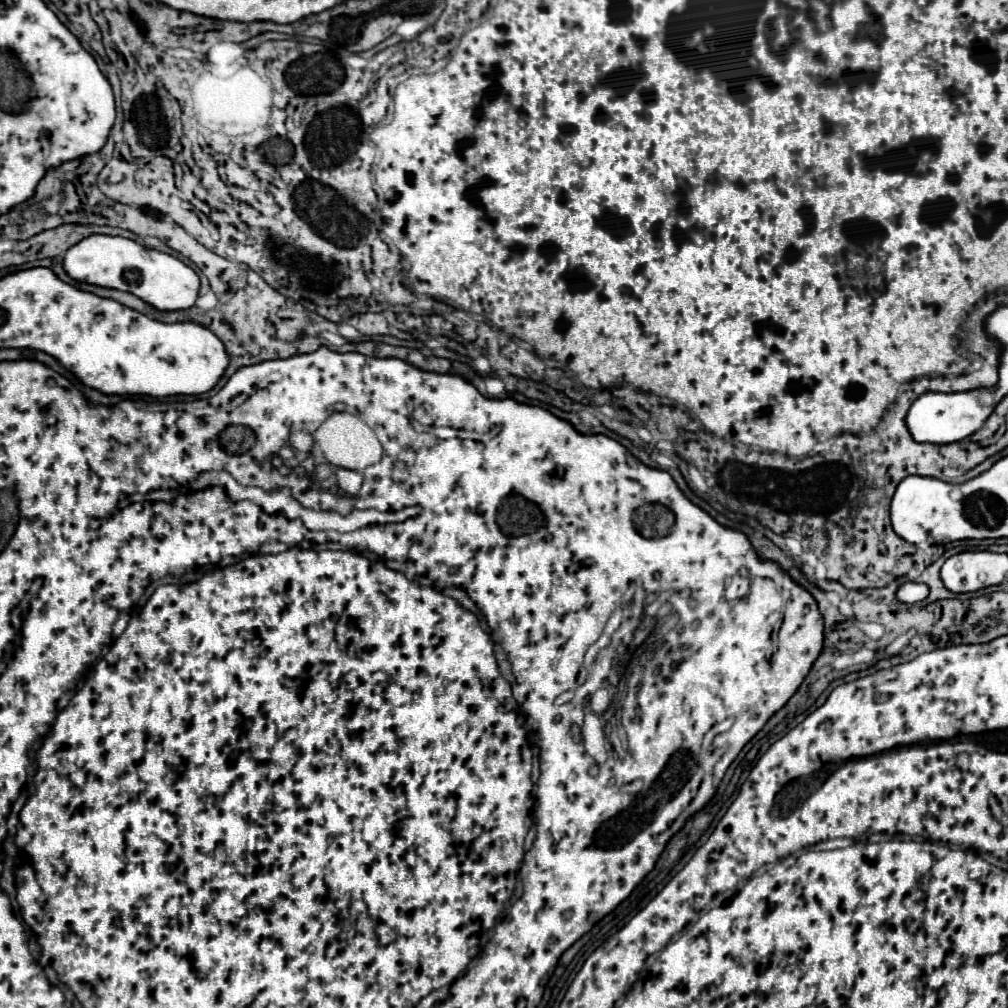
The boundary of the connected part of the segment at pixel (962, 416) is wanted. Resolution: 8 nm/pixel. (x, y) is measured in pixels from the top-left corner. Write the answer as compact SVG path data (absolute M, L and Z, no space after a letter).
M977 388L977 390L969 390L969 392L951 392L951 394L925 392L921 398L917 398L913 402L913 406L909 408L909 414L905 418L913 440L949 444L949 442L963 440L967 434L979 430L983 426L983 422L989 418L989 414L993 412L993 406L985 406L979 400L979 396L983 392L987 392L987 388Z

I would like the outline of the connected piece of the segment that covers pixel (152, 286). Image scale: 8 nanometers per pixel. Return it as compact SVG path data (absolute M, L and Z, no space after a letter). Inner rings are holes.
M121 236L83 238L67 250L63 266L73 280L131 292L157 310L187 310L195 306L195 300L199 296L199 276L193 268L171 254L149 250Z

